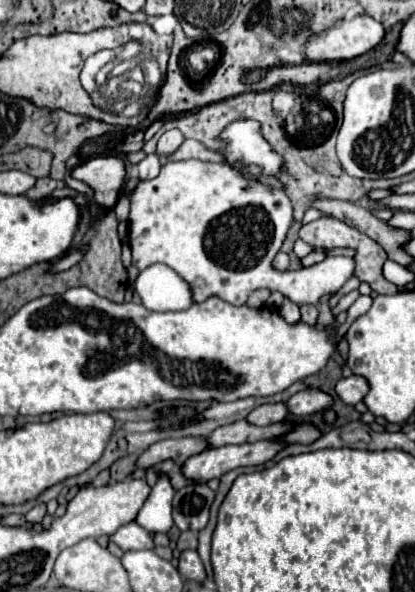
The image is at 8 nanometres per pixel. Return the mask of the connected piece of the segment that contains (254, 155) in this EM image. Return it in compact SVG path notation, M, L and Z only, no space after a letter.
M239 120L235 124L229 124L221 132L221 138L227 142L223 154L229 166L239 168L241 164L259 164L269 176L277 176L281 156L275 154L263 140L259 124L255 120Z

